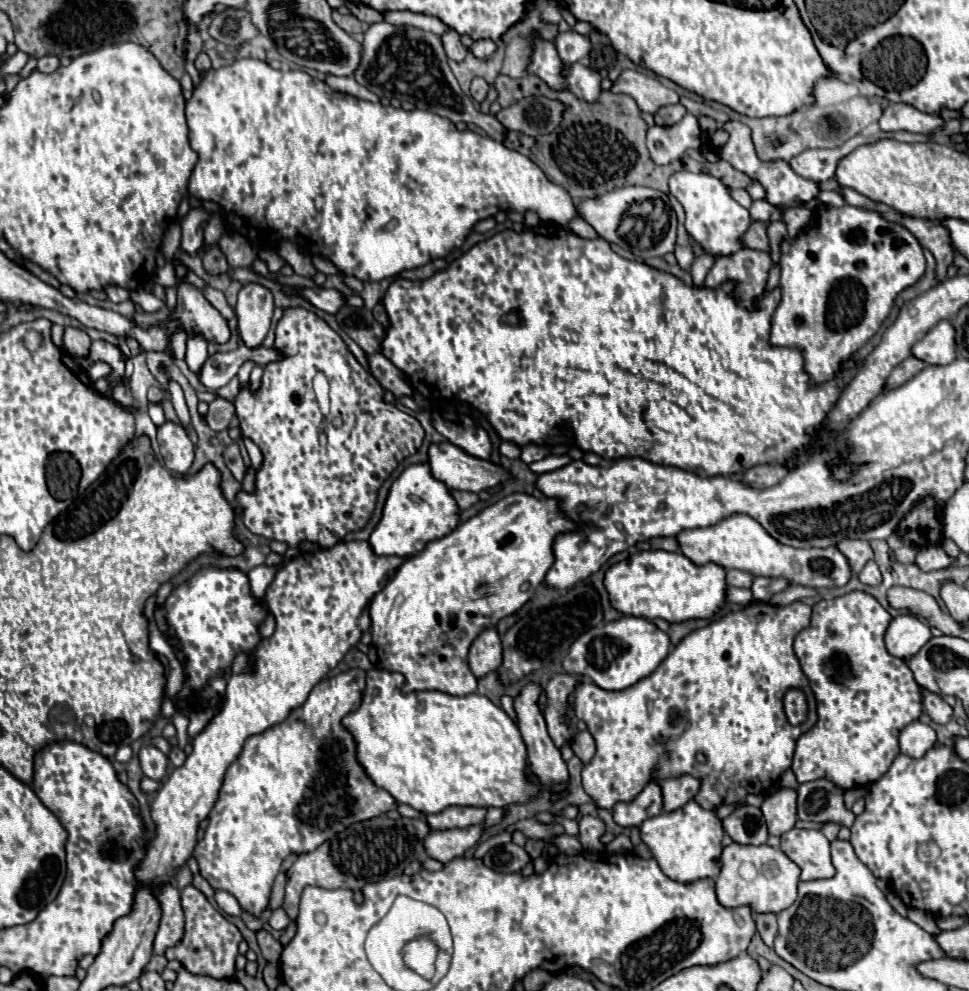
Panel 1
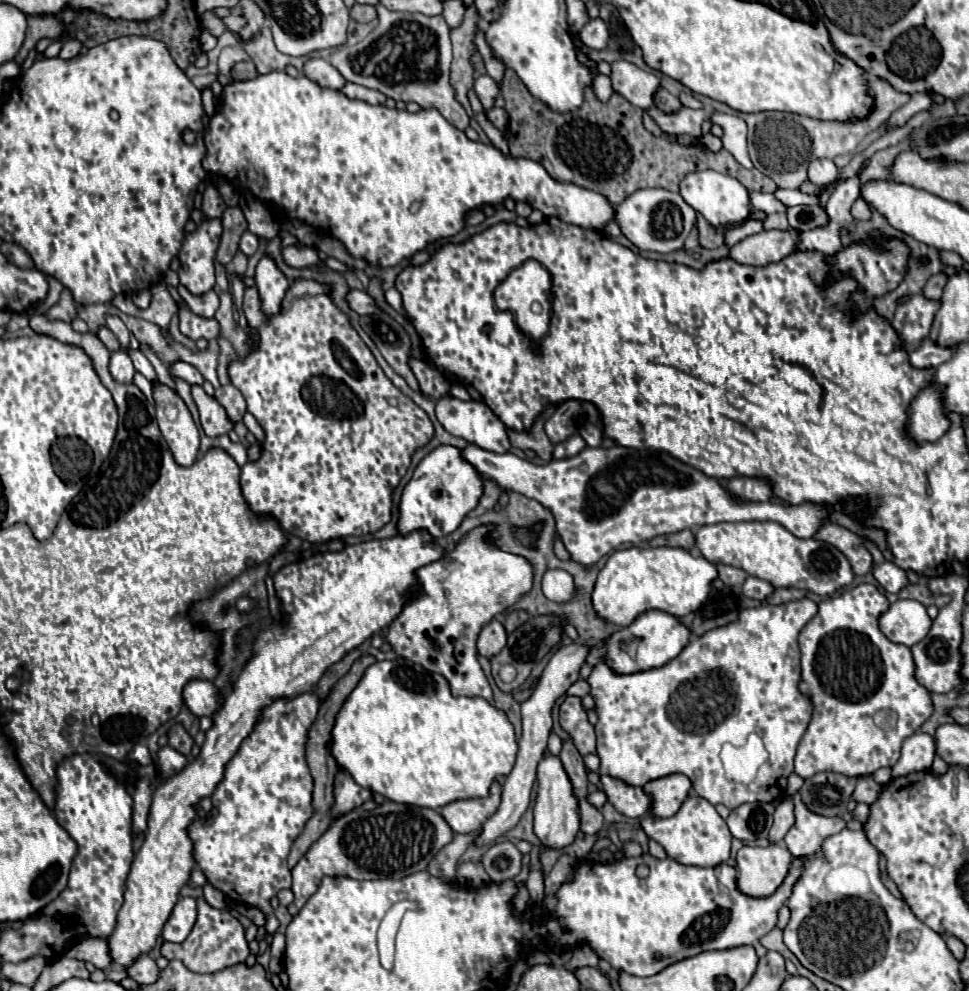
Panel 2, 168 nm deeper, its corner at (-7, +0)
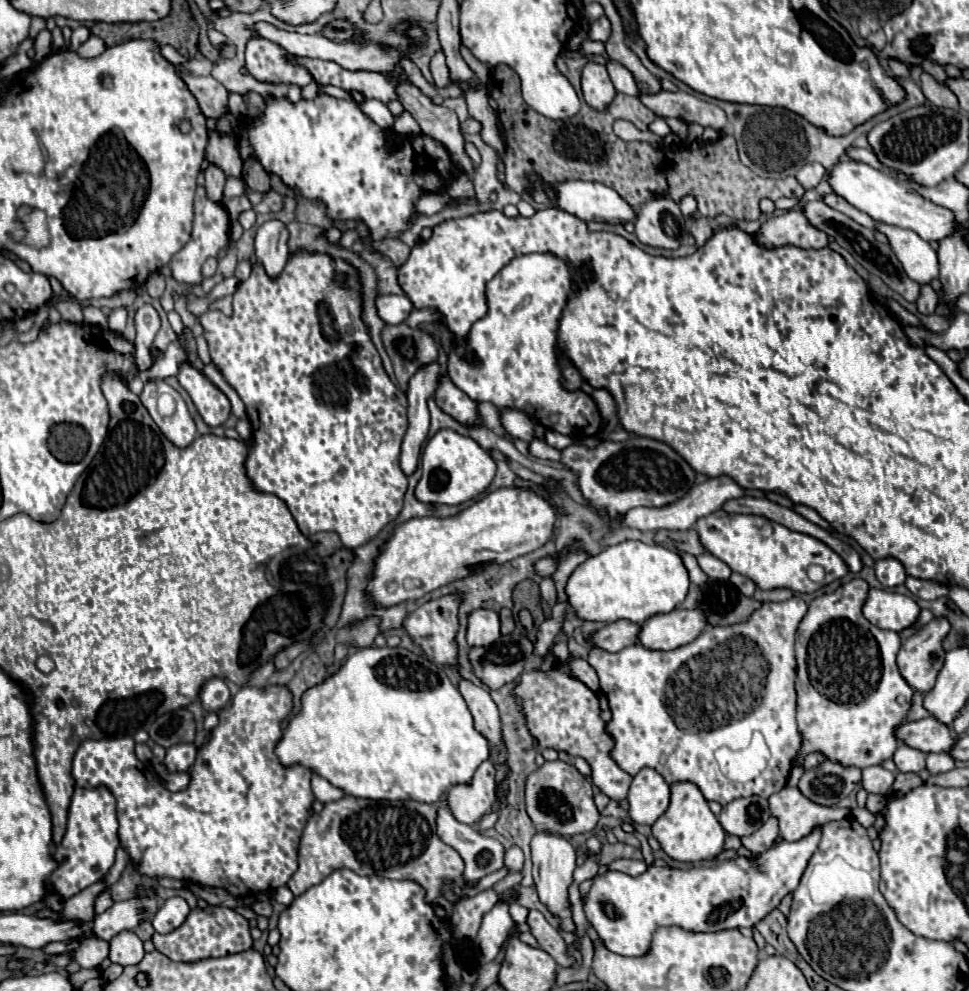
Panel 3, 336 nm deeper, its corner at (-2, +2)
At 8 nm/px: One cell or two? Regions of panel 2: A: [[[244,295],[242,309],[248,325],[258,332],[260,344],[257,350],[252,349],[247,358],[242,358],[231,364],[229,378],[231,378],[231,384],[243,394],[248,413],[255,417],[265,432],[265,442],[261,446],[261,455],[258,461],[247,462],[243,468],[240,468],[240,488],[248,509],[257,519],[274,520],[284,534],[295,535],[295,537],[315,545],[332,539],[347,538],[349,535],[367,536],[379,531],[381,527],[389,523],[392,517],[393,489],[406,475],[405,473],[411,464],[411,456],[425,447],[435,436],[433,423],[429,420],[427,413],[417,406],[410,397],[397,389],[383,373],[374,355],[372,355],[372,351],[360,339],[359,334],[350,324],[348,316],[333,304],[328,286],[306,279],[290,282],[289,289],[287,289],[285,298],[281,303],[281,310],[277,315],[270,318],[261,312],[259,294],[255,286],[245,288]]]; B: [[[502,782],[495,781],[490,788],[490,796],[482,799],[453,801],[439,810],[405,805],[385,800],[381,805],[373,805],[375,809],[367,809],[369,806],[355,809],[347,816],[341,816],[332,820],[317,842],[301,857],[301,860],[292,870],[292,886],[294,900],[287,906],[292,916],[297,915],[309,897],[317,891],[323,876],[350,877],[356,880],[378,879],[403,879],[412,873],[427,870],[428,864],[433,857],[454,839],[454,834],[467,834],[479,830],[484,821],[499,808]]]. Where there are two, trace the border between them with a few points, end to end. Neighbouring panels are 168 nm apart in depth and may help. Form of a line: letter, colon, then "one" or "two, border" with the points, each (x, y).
A: one
B: two, border (438, 810), (439, 815), (454, 833)

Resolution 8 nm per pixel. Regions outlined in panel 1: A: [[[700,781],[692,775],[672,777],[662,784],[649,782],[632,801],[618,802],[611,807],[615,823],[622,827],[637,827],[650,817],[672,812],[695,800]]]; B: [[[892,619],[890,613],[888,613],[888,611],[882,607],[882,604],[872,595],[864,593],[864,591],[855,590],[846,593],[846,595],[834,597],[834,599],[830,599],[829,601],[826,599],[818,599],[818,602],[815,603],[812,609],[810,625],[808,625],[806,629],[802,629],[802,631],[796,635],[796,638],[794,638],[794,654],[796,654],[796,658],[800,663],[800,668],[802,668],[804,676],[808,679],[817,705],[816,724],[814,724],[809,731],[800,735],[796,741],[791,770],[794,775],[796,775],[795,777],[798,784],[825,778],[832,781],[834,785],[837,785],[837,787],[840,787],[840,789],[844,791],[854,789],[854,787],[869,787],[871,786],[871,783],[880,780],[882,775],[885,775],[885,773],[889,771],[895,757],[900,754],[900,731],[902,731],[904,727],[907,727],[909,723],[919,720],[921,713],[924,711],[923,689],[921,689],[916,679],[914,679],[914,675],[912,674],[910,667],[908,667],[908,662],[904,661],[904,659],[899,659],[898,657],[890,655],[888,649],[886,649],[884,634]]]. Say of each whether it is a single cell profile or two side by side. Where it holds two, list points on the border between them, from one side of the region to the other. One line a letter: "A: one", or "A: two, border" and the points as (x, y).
A: two, border (660, 784), (662, 798), (663, 811)
B: one

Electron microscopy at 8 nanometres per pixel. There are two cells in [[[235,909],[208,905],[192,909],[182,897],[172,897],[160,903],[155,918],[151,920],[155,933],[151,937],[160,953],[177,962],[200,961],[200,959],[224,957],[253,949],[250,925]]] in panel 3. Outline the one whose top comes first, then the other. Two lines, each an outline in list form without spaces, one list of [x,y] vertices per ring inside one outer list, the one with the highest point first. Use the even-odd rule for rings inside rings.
[[[172,897],[160,903],[155,918],[151,920],[155,933],[167,934],[175,931],[190,914],[191,908],[182,897]]]
[[[208,905],[190,911],[187,919],[175,931],[167,934],[154,933],[151,937],[154,947],[160,953],[177,962],[200,961],[200,959],[224,957],[253,949],[250,925],[235,909]]]

